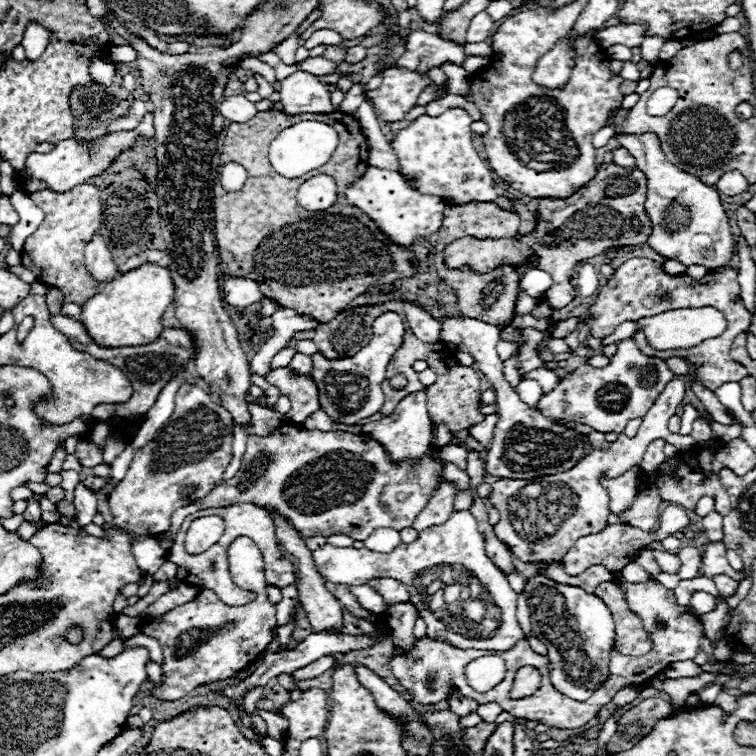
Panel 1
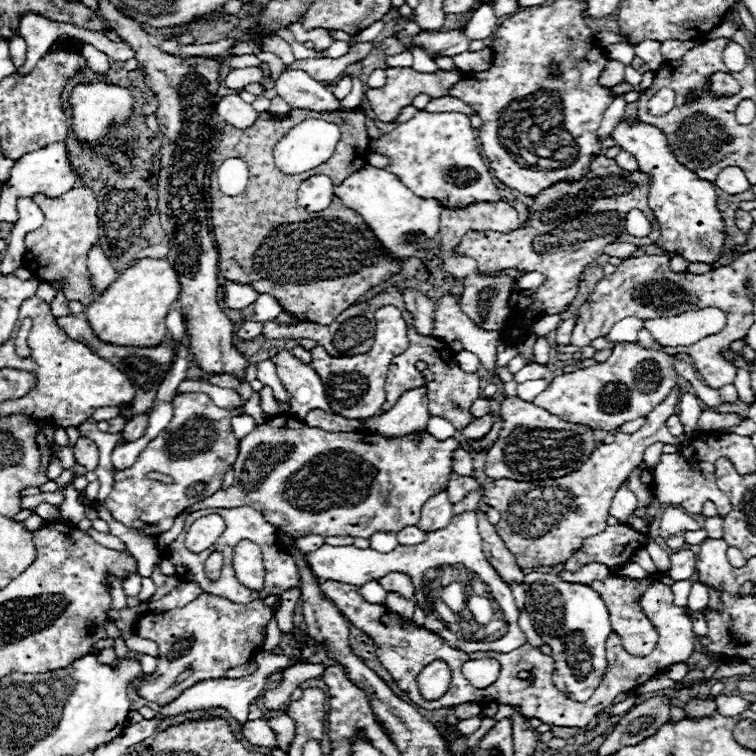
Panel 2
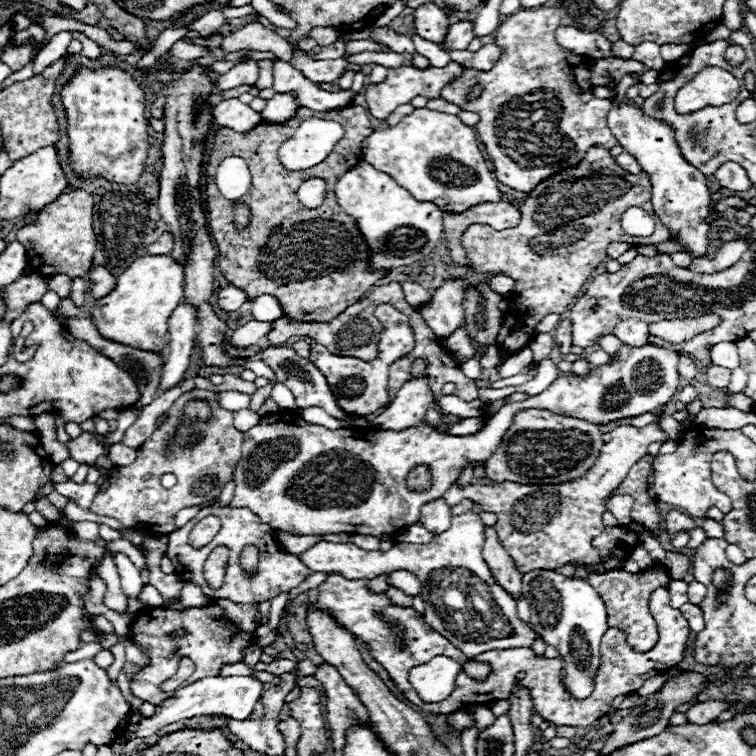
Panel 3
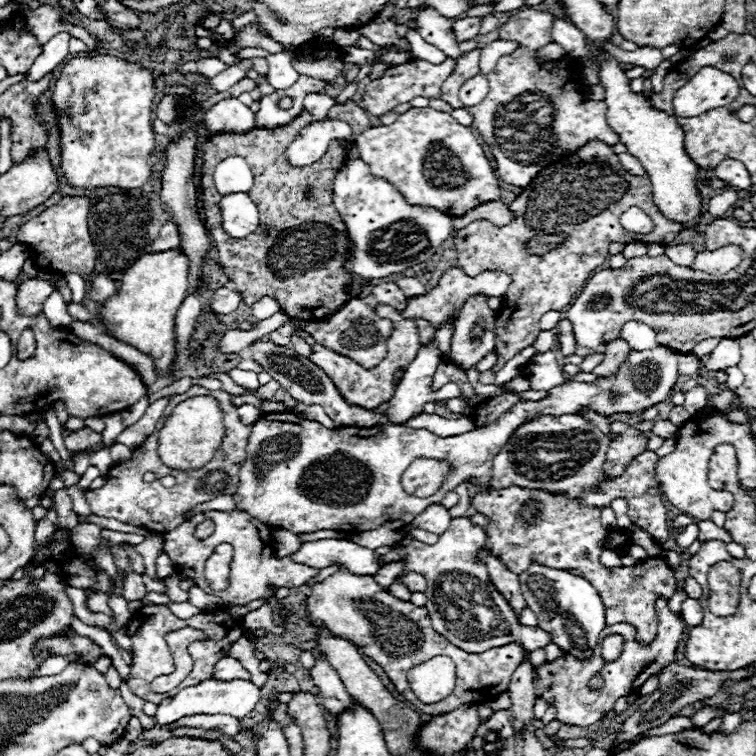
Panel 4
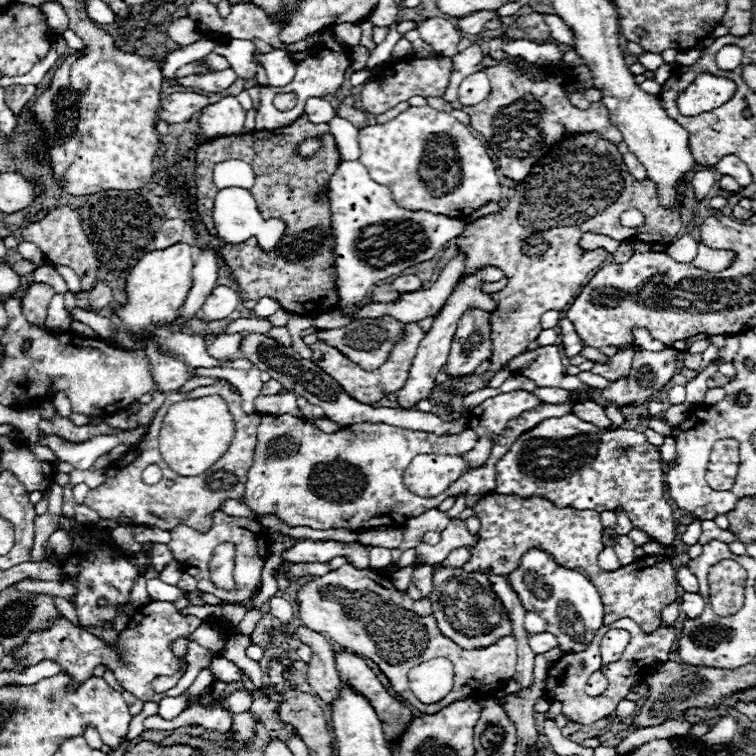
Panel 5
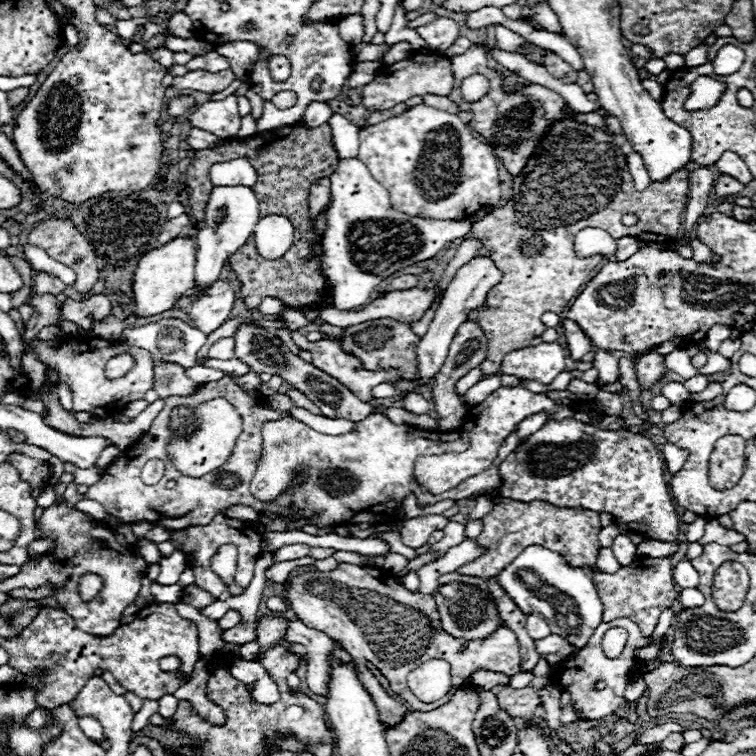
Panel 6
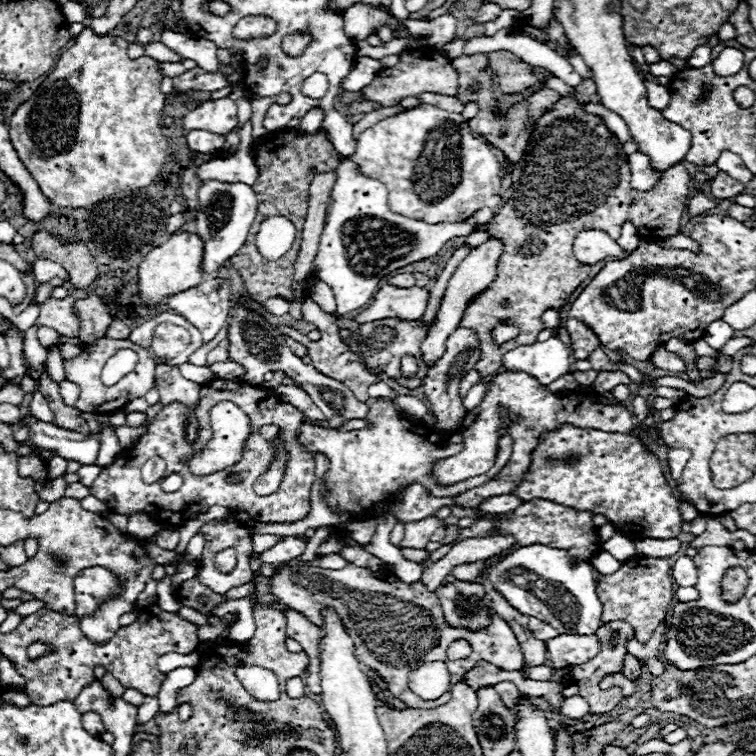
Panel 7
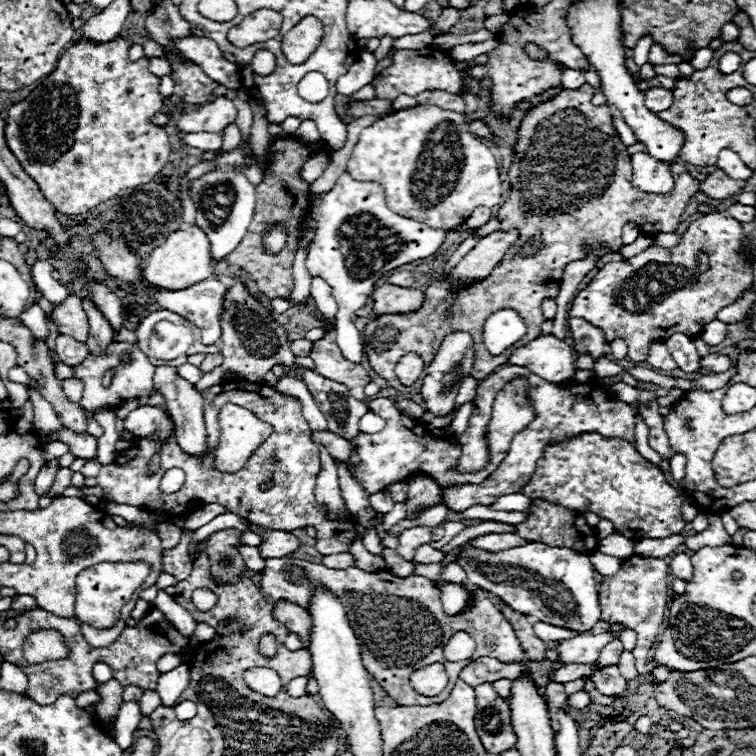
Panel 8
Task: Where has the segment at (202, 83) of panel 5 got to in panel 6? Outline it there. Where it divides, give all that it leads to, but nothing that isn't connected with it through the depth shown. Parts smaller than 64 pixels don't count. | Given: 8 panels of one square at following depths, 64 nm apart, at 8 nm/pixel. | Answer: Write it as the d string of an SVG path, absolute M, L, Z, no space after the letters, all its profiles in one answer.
M192 70L184 76L174 78L172 86L176 90L200 90L200 92L220 92L224 88L230 86L230 82L234 80L234 72L232 70L222 70L222 72L208 72L208 70Z

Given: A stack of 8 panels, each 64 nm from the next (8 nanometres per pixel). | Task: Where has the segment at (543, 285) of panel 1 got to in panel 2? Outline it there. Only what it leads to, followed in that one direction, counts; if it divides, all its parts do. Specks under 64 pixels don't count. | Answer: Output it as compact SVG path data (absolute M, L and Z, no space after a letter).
M531 272L518 279L517 283L521 290L535 291L545 281L546 278L544 275L538 272Z

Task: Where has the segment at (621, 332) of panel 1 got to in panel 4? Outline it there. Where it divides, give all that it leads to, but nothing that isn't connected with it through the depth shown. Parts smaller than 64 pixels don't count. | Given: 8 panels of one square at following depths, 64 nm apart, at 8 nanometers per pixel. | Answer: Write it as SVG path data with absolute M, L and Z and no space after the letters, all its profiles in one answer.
M628 322L622 330L622 338L632 350L652 350L658 346L654 330L650 330L648 325L641 322Z

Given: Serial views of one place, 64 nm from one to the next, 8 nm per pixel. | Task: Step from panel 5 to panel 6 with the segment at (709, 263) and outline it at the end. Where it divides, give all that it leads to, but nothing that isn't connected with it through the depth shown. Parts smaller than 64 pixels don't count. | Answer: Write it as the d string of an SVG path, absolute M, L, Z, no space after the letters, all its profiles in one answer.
M690 238L688 244L692 246L693 258L697 262L704 262L704 260L710 260L712 258L712 252L698 238Z

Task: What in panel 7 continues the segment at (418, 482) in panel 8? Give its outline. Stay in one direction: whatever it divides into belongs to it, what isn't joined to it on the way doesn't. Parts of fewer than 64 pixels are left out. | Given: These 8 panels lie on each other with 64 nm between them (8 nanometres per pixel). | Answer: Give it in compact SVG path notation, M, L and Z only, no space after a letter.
M416 482L406 488L406 496L402 498L402 502L394 504L392 512L398 516L400 522L408 522L408 520L422 520L424 516L430 516L442 506L450 506L450 498L430 496L426 488Z

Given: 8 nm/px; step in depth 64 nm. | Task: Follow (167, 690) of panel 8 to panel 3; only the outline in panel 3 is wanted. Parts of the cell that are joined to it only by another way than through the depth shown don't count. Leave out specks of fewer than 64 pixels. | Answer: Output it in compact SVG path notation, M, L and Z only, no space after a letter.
M208 676L208 678L202 678L202 680L198 680L198 682L194 682L194 684L186 686L186 688L180 688L174 698L168 698L162 704L158 704L156 714L146 718L146 720L142 720L138 724L138 730L136 730L134 736L126 736L120 742L150 736L150 734L158 732L166 724L172 724L172 722L178 722L178 720L184 720L184 718L192 718L192 716L222 714L222 716L230 716L230 718L236 718L236 720L246 720L252 714L256 702L260 698L262 698L262 684L252 676L230 676L230 678Z

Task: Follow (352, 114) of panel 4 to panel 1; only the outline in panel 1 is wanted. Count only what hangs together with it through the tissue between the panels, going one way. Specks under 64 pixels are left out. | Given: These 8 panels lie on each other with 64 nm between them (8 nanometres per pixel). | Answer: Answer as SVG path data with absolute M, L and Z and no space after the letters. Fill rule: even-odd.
M276 110L258 112L246 124L232 122L226 126L226 138L222 144L220 158L236 160L248 170L248 180L240 192L226 192L222 188L214 188L214 226L216 226L214 234L216 234L218 252L220 252L220 268L226 276L244 276L244 278L260 280L260 290L264 292L264 296L276 300L284 308L292 308L298 314L308 314L314 320L326 324L334 320L338 312L346 308L354 298L366 294L370 288L414 274L414 254L406 248L398 248L396 244L388 242L386 236L376 228L376 224L368 220L368 216L364 216L362 210L352 208L346 200L336 200L336 204L324 212L302 210L296 202L296 192L300 184L306 182L310 176L328 174L336 180L338 188L346 188L350 182L354 182L358 176L364 174L364 170L368 168L368 142L356 118L340 111L330 114L304 113L296 116L286 116ZM304 120L324 122L338 129L340 142L336 152L332 154L326 166L316 168L314 172L304 174L300 178L284 178L280 174L274 174L274 168L270 166L270 160L268 160L270 142L284 128L290 128Z

